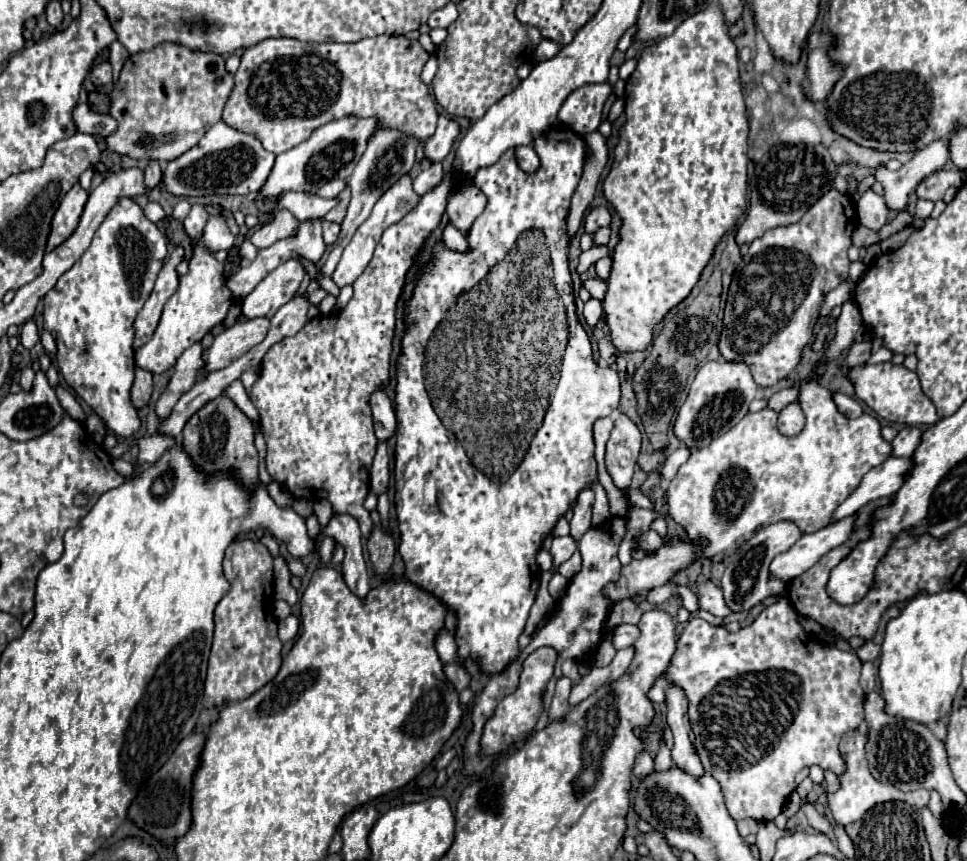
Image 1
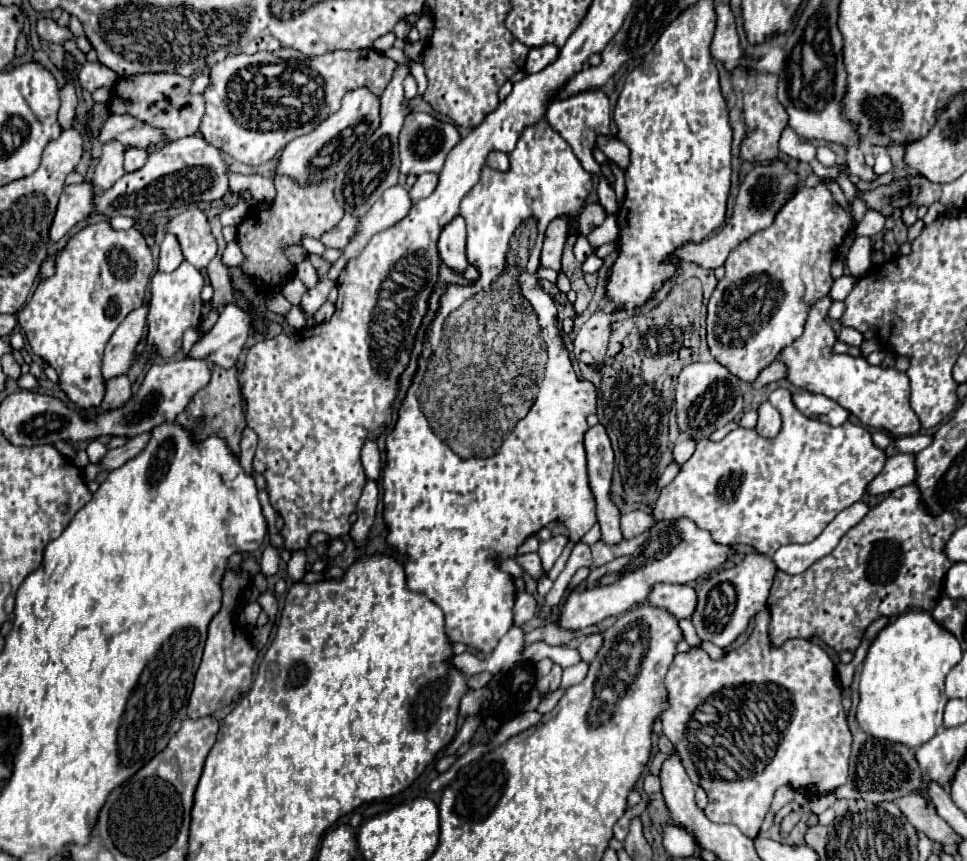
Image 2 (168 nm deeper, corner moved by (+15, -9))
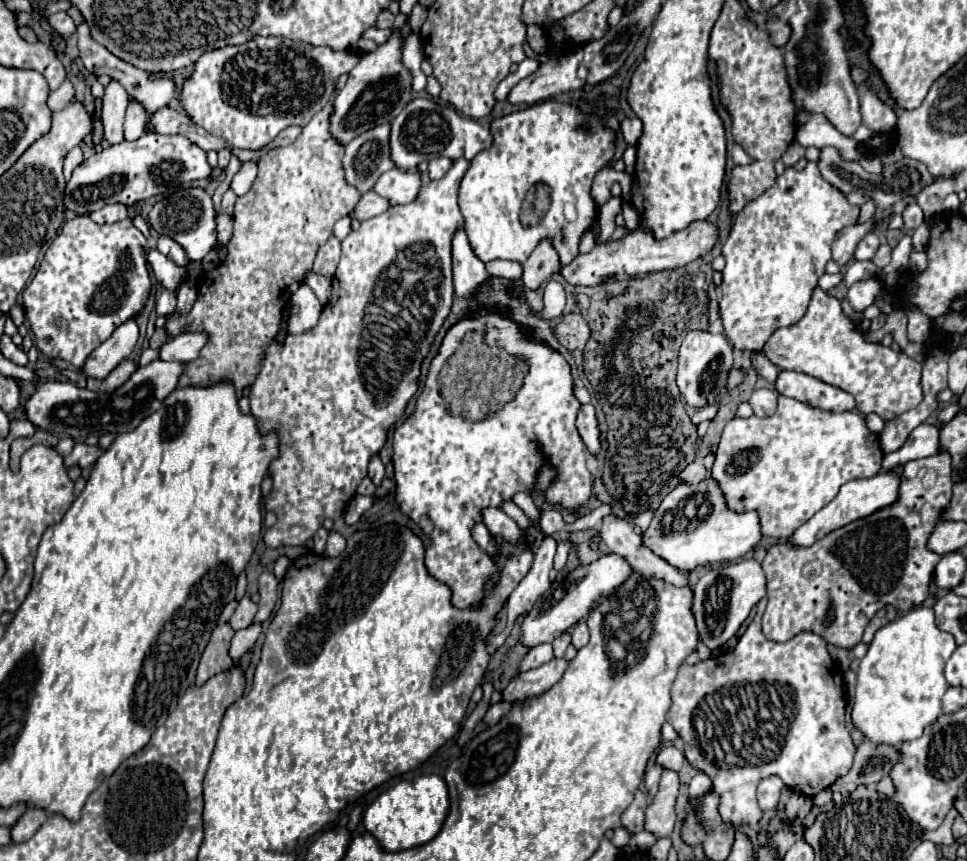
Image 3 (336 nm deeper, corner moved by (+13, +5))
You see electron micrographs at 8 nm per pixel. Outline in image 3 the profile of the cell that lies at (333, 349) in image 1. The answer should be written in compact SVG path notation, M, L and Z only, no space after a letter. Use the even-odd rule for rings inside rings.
M460 157L458 161L452 163L450 171L442 179L430 181L428 185L422 185L418 197L412 203L390 207L386 213L380 213L378 217L362 221L360 229L352 231L342 241L342 259L338 263L338 269L336 269L336 275L334 275L334 281L332 281L332 297L330 297L328 305L324 307L318 325L314 329L306 331L306 333L300 333L300 335L288 333L284 337L284 341L274 341L264 351L260 373L256 377L256 383L250 389L250 407L252 407L252 415L256 419L258 431L262 435L266 435L266 431L274 431L280 437L278 457L270 463L270 475L272 475L274 483L272 483L272 491L270 491L268 499L264 501L266 509L274 511L278 521L270 529L266 529L266 533L264 533L266 547L276 549L276 547L284 547L284 545L304 545L322 527L324 519L334 519L336 521L336 519L340 519L344 515L344 509L346 509L348 501L356 495L356 489L358 489L360 481L368 473L370 457L382 449L382 445L386 443L388 427L394 425L402 417L402 413L406 409L406 403L416 393L418 375L420 375L420 363L426 357L426 353L428 353L428 349L430 349L430 345L432 345L432 341L436 337L436 331L444 323L444 319L446 319L446 315L450 311L450 305L452 305L454 287L452 287L452 267L450 267L450 263L452 263L452 259L450 259L450 241L452 241L454 231L464 227L464 217L462 217L462 213L458 209L458 201L456 199L458 199L460 181L462 181L464 173L468 171L468 167L470 167L470 161Z

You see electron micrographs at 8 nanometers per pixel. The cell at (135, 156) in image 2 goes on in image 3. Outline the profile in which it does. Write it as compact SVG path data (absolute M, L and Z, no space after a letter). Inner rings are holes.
M130 101L124 121L124 137L126 141L136 141L146 133L146 111L138 101Z

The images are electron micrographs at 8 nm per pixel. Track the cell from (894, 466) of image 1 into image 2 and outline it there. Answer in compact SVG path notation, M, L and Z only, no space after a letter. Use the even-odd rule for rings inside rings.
M896 453L886 459L882 473L868 485L868 493L882 495L892 493L896 487L914 483L916 479L916 455L914 453Z

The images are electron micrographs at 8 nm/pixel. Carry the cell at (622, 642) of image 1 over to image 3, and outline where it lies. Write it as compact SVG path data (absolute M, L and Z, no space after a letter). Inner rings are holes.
M580 621L574 629L572 629L572 645L576 649L582 649L590 639L590 631L588 631L588 625L584 621Z

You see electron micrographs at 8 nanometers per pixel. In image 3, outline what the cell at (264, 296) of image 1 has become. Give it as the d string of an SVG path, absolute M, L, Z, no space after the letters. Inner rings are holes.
M180 333L172 341L160 347L160 359L164 361L194 361L202 347L206 345L208 335L206 333Z

